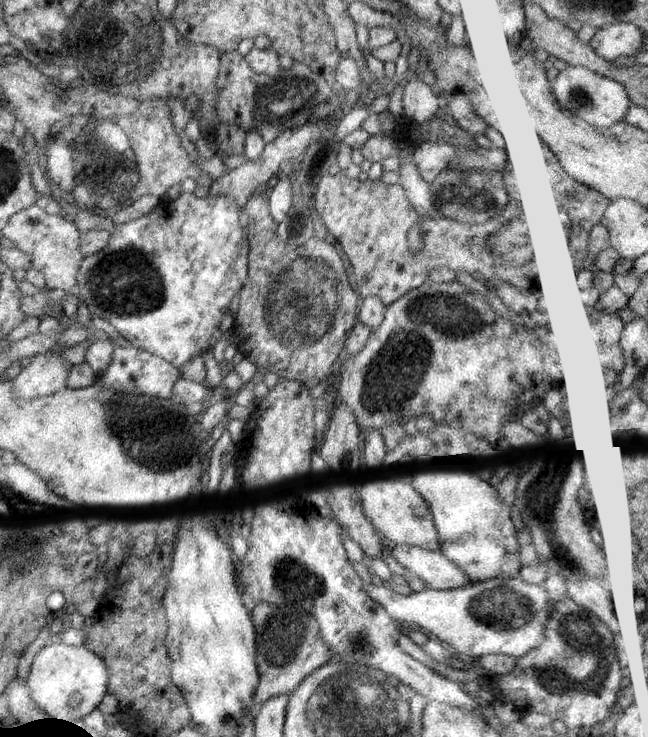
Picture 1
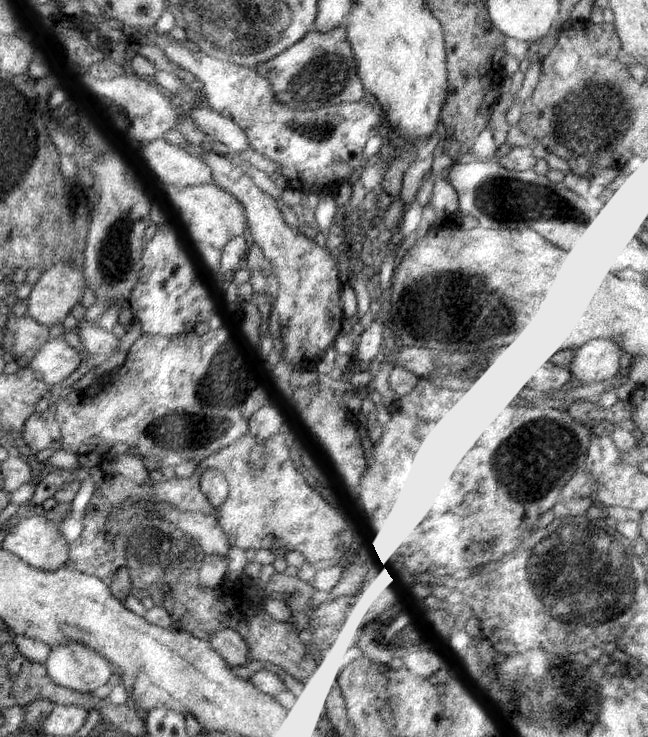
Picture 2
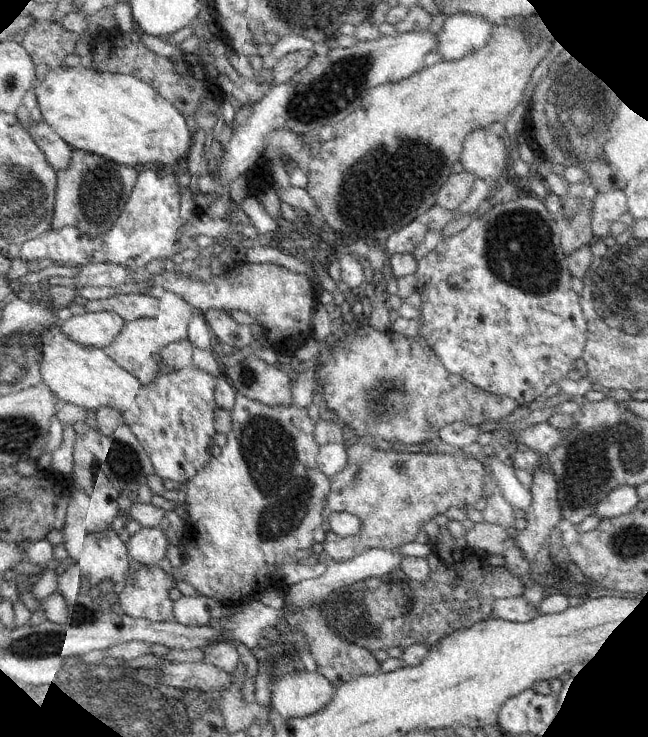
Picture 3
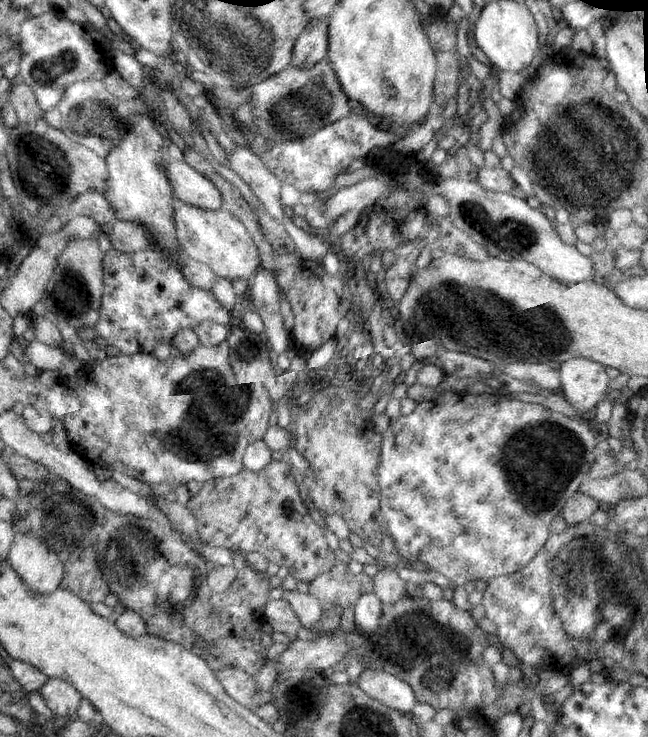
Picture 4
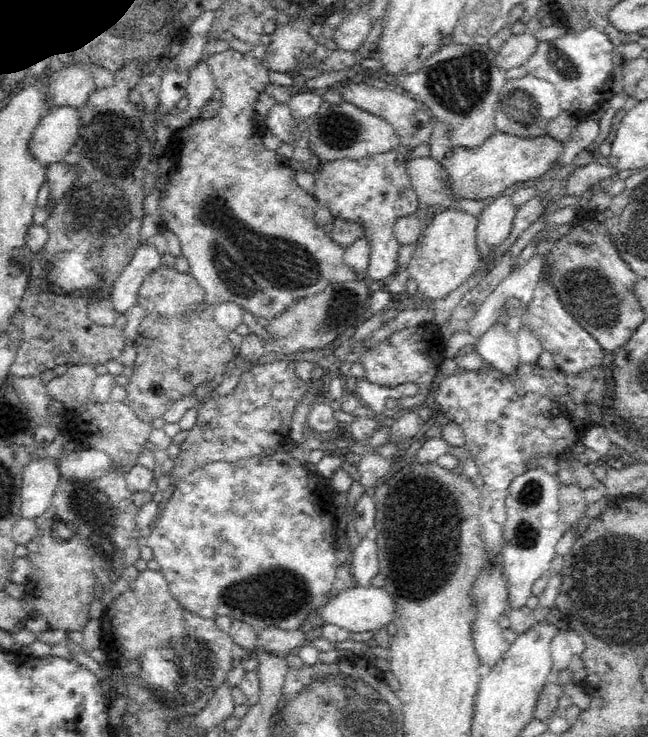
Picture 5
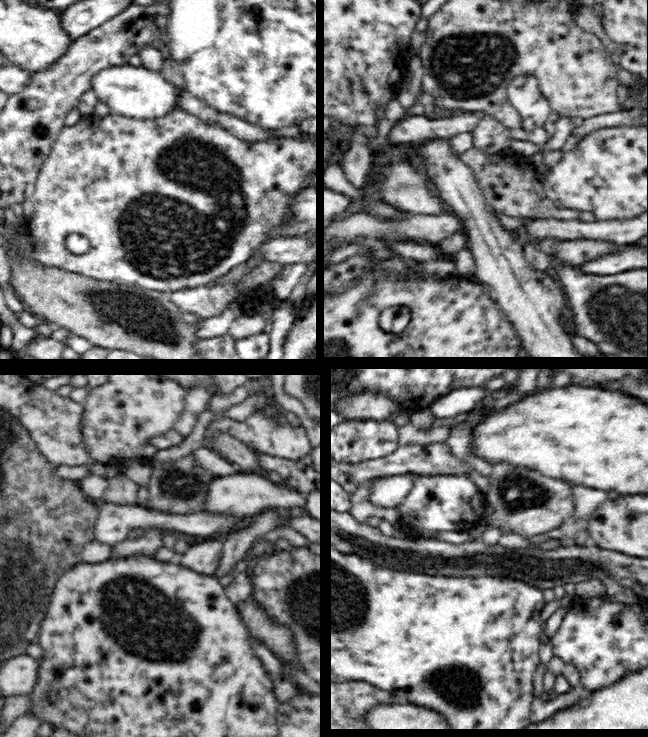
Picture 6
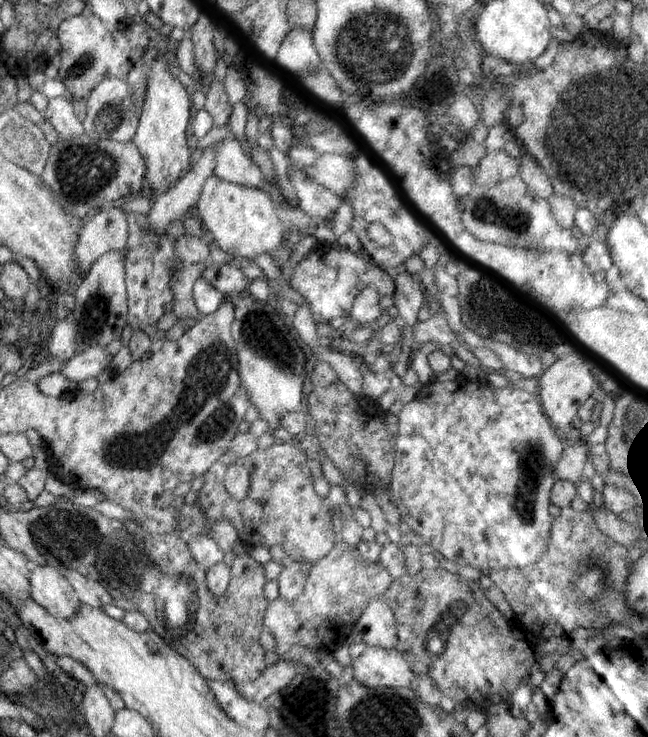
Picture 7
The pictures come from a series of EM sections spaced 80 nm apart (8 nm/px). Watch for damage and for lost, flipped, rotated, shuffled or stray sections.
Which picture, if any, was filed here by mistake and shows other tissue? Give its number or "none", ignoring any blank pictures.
6

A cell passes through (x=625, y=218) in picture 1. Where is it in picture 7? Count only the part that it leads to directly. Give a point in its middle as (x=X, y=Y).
(x=51, y=589)

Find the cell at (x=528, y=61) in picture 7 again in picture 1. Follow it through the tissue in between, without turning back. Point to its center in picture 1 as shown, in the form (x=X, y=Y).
(x=66, y=681)

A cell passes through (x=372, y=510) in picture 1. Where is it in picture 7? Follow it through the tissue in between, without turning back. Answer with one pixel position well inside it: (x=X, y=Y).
(x=243, y=221)

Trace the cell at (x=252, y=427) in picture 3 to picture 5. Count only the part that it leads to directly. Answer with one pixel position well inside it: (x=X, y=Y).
(x=247, y=232)

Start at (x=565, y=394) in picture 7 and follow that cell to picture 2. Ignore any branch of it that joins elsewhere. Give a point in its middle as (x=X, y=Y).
(x=597, y=361)

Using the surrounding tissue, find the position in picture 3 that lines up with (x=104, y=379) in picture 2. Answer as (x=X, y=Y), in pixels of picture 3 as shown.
(x=189, y=531)

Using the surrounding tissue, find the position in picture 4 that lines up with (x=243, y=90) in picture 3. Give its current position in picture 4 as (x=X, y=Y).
(x=463, y=158)

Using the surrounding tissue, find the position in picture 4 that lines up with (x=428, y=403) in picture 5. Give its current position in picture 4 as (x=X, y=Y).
(x=354, y=287)

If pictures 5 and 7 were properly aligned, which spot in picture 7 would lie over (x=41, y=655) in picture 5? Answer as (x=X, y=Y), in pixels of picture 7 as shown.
(x=549, y=706)

